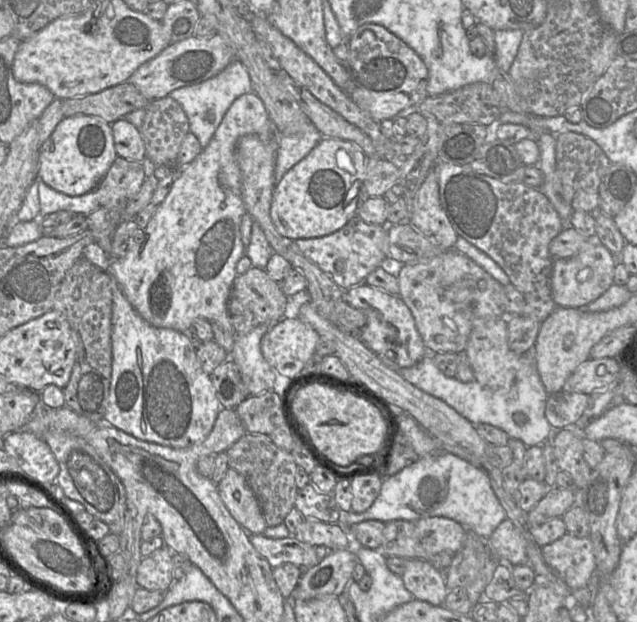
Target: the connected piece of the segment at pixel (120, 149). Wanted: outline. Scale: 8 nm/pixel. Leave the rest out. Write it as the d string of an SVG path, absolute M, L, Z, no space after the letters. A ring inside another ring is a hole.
M120 118L111 123L114 145L118 157L133 161L146 158L145 145L136 126Z

